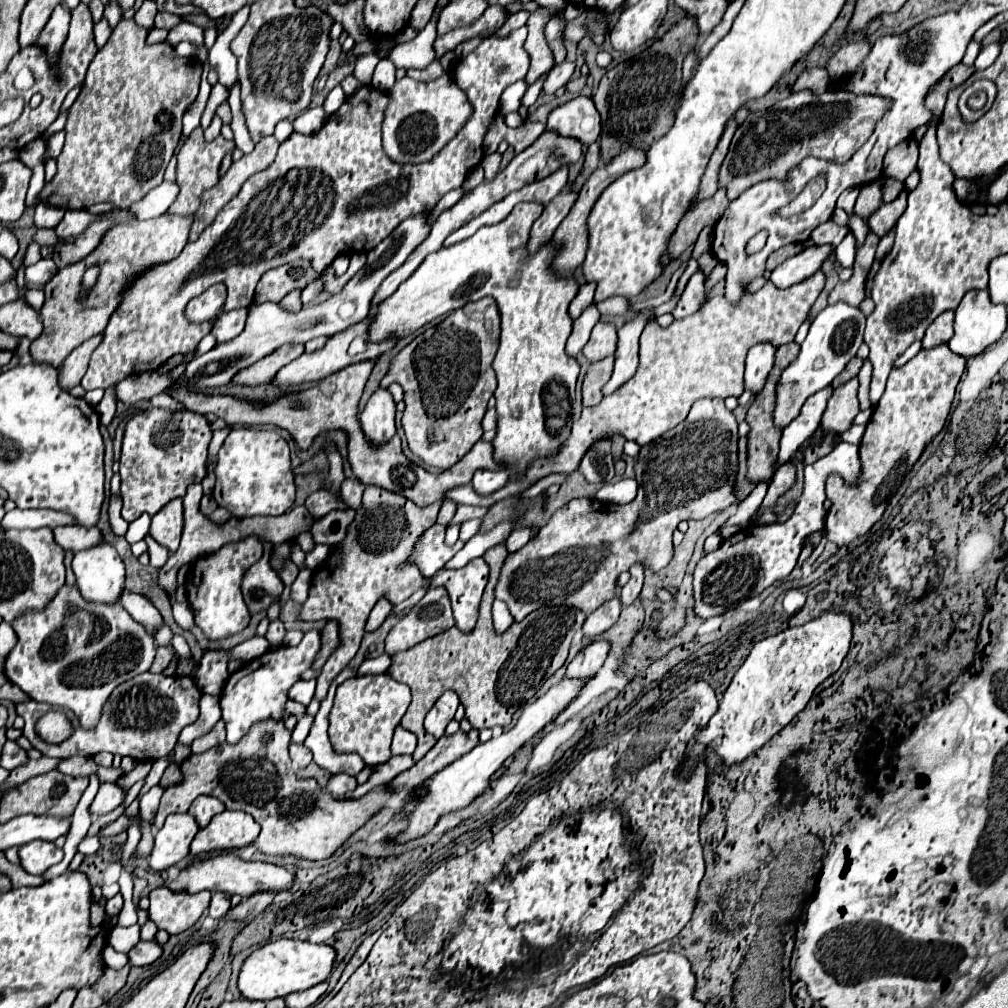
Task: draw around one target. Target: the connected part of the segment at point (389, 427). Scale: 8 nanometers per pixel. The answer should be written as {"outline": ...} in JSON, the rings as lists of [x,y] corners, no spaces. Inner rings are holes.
{"outline":[[[377,387],[377,391],[369,397],[363,413],[359,415],[363,433],[375,441],[387,441],[395,435],[395,401],[391,393],[383,387]]]}

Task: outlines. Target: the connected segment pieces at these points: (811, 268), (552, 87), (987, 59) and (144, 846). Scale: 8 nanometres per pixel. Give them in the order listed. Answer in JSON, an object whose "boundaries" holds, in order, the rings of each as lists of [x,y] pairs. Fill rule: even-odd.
{"boundaries":[[[[815,245],[815,247],[803,249],[801,253],[785,259],[779,267],[775,267],[771,271],[771,281],[779,289],[795,285],[797,281],[811,277],[811,273],[815,273],[815,269],[823,265],[823,261],[829,257],[831,251],[833,251],[831,245],[821,245],[821,247]]],[[[563,61],[563,63],[555,65],[549,71],[549,75],[547,75],[545,83],[543,83],[543,91],[549,93],[549,95],[553,95],[559,87],[563,87],[571,79],[573,71],[575,71],[575,61]]],[[[1001,41],[989,43],[987,47],[983,47],[979,57],[975,59],[975,69],[987,69],[989,65],[993,65],[993,61],[999,57],[999,53],[1001,53]]],[[[143,821],[143,823],[141,823],[141,831],[143,831],[143,837],[141,837],[139,845],[137,845],[137,853],[139,853],[141,857],[145,857],[145,855],[149,855],[151,847],[153,847],[153,835],[151,835],[151,825]]]]}

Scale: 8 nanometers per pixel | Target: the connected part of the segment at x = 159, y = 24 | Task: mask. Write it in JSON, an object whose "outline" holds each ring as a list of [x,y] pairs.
{"outline":[[[159,12],[154,20],[155,28],[171,30],[182,21],[182,16],[168,12]]]}

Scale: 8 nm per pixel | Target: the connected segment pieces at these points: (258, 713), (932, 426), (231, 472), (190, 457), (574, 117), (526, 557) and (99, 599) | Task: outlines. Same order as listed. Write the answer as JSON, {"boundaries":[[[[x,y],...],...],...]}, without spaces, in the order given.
{"boundaries":[[[[309,631],[305,633],[303,641],[297,647],[279,647],[275,653],[271,653],[269,649],[263,657],[245,663],[239,671],[235,671],[229,677],[219,699],[221,719],[225,721],[229,743],[239,741],[255,721],[285,719],[283,707],[287,701],[287,691],[295,681],[299,681],[299,675],[311,667],[311,661],[317,651],[319,651],[319,631]]],[[[939,345],[935,349],[919,351],[909,363],[891,371],[887,389],[877,403],[859,445],[861,477],[857,485],[847,487],[847,491],[829,489],[833,507],[827,513],[825,535],[837,547],[865,535],[873,523],[881,519],[887,507],[885,503],[899,489],[905,473],[921,457],[925,445],[943,429],[963,369],[965,359],[951,353],[947,345]]],[[[231,429],[223,447],[219,449],[219,463],[215,467],[215,489],[213,499],[219,507],[225,507],[235,517],[255,517],[255,515],[283,515],[293,507],[295,501],[295,483],[289,461],[289,447],[285,439],[275,431],[257,431],[257,429]]],[[[149,407],[133,415],[125,425],[123,449],[119,459],[123,519],[135,521],[139,515],[155,515],[169,501],[185,497],[187,487],[201,483],[207,475],[207,447],[211,441],[211,425],[205,415],[193,411],[169,411]]],[[[577,95],[575,99],[555,107],[549,113],[545,131],[557,133],[561,137],[573,137],[581,143],[591,145],[601,133],[599,113],[593,105],[593,99]]],[[[699,399],[693,403],[683,425],[677,425],[663,437],[643,445],[635,457],[635,471],[639,495],[627,505],[599,503],[594,498],[576,498],[553,513],[553,517],[539,529],[539,533],[517,553],[509,555],[503,563],[495,597],[505,601],[513,619],[521,621],[531,611],[543,605],[571,605],[585,613],[595,611],[611,593],[615,593],[615,579],[627,571],[635,561],[659,571],[673,557],[673,531],[683,519],[707,517],[729,505],[739,505],[743,499],[735,495],[737,479],[737,421],[735,415],[719,399]]],[[[107,541],[77,551],[73,573],[81,595],[91,603],[117,603],[125,585],[125,565],[115,547]]]]}

